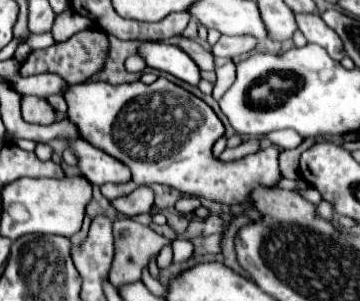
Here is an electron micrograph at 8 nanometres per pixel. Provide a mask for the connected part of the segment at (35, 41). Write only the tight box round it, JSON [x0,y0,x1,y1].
[26,32,55,50]

